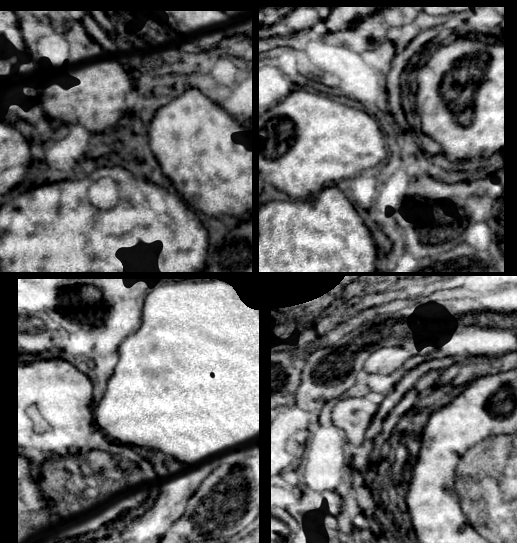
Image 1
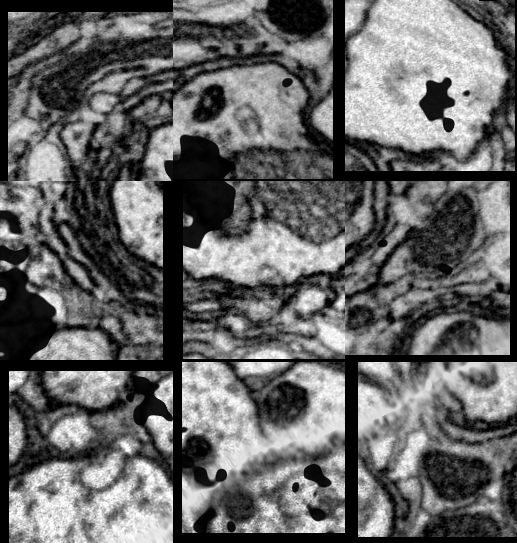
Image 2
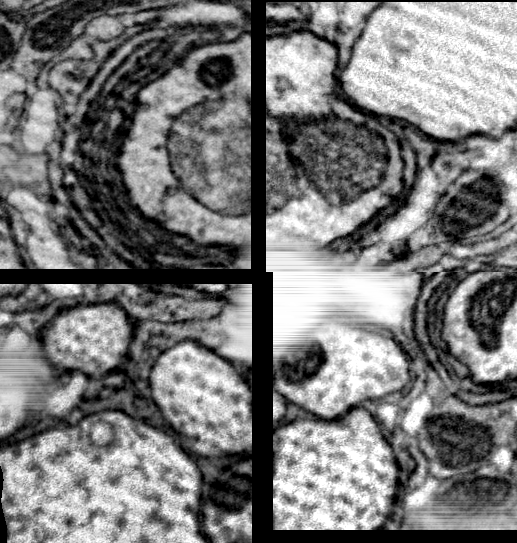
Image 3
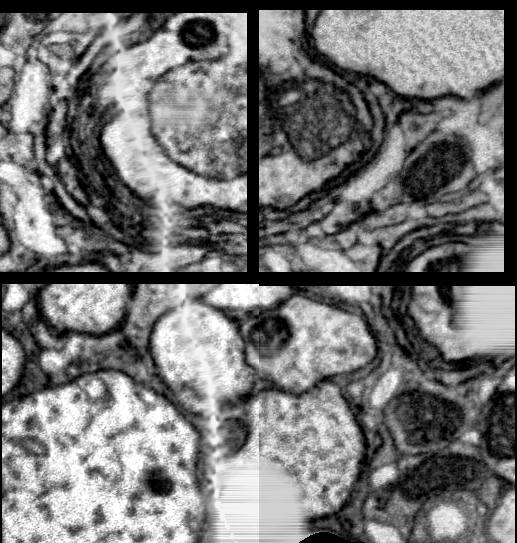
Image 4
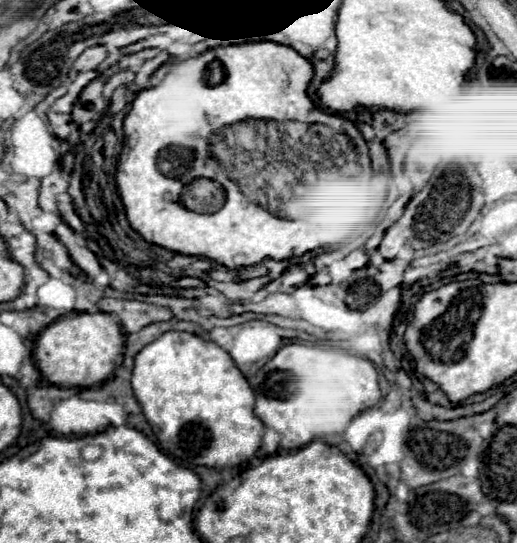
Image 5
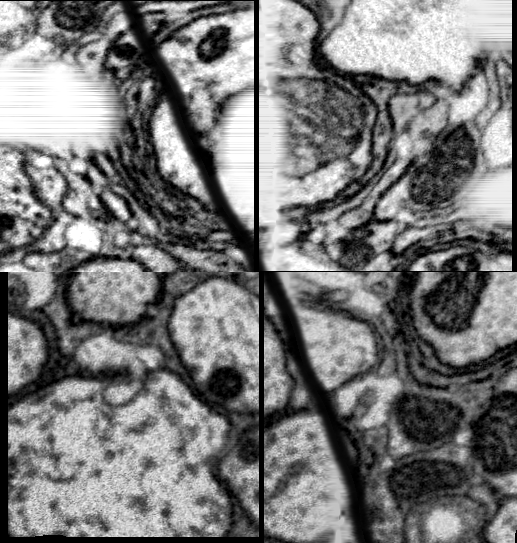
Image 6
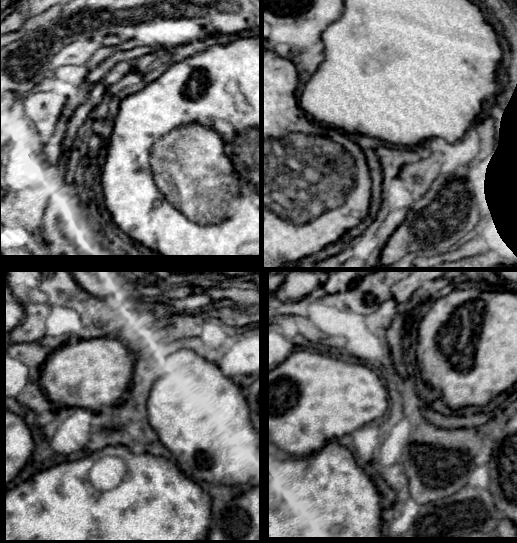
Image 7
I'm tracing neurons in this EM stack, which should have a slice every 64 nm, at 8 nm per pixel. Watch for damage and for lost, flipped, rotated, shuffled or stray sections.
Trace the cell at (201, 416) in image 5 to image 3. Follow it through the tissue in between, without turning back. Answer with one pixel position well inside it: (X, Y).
(207, 402)

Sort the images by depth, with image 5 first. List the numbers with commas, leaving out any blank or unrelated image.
5, 6, 2, 7, 1, 3, 4

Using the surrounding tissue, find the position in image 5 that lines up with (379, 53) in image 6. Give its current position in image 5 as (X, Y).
(367, 93)

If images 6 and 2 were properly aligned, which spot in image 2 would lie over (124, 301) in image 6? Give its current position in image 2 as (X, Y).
(99, 387)

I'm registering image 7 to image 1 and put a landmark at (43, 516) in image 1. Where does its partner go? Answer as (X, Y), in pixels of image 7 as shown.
(242, 184)

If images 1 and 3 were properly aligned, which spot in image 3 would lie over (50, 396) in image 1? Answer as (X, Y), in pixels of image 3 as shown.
(296, 65)

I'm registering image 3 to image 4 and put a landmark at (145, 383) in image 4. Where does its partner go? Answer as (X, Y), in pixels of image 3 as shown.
(147, 421)

